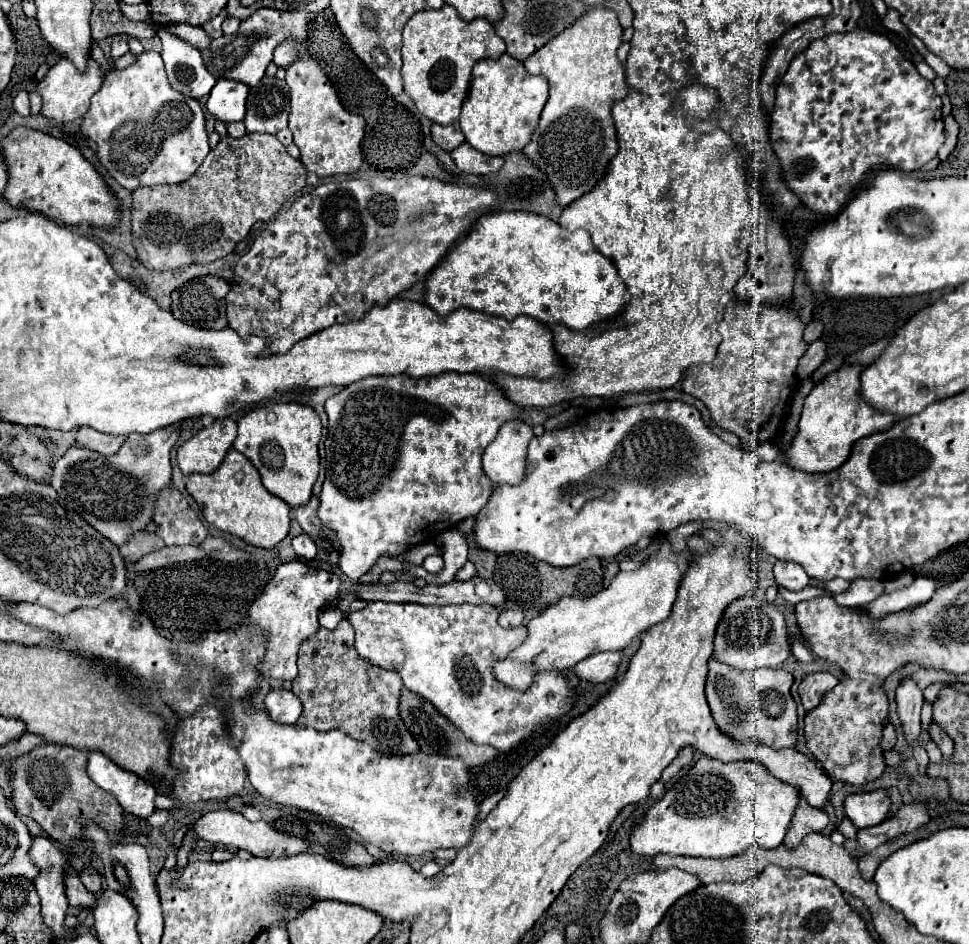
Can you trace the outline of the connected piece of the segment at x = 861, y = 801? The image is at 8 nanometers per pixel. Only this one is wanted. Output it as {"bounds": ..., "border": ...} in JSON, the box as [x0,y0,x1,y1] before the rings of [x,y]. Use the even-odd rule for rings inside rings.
{"bounds":[844,790,892,828],"border":[[[886,790],[874,792],[858,792],[850,794],[844,802],[844,814],[858,826],[868,828],[884,822],[888,818],[892,800]]]}

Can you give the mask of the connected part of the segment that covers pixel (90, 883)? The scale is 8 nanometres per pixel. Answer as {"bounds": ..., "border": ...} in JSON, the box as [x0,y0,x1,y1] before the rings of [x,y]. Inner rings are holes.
{"bounds":[80,864,102,894],"border":[[[92,864],[84,866],[84,870],[80,872],[80,880],[86,886],[86,890],[92,894],[98,894],[102,890],[102,876],[96,872],[96,868]]]}

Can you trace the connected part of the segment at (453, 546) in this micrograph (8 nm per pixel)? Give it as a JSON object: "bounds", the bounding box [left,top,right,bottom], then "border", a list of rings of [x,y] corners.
{"bounds":[404,530,468,584],"border":[[[448,530],[444,532],[438,544],[444,544],[444,568],[438,574],[426,572],[423,566],[408,565],[404,574],[415,578],[424,578],[428,584],[446,584],[456,578],[456,572],[466,564],[466,554],[468,554],[468,544],[464,540],[464,534],[458,530]]]}

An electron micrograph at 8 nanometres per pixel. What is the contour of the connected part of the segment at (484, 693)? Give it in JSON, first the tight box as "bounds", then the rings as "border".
{"bounds":[348,602,574,752],"border":[[[368,602],[362,610],[348,614],[348,620],[356,630],[356,650],[362,658],[380,668],[396,670],[408,690],[430,700],[452,724],[466,734],[466,738],[474,740],[476,744],[490,744],[500,752],[510,752],[526,738],[540,732],[546,724],[558,722],[560,716],[568,714],[574,692],[568,688],[566,678],[558,670],[538,672],[532,688],[526,692],[516,692],[496,682],[492,664],[496,660],[504,660],[510,650],[526,640],[526,626],[506,630],[498,624],[498,614],[500,610],[488,604],[424,606],[414,602]]]}

